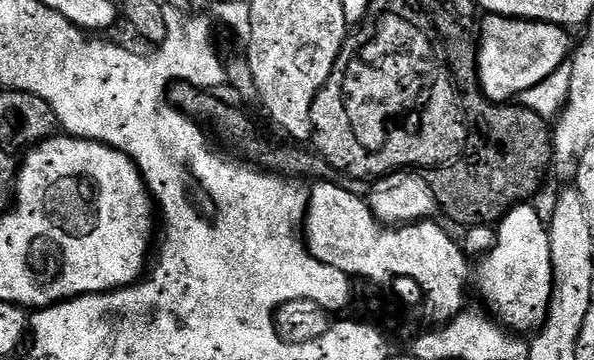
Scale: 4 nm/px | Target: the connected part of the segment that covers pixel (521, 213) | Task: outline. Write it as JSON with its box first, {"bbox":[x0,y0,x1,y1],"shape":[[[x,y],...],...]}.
{"bbox":[480,202,553,332],"shape":[[[532,202],[512,207],[504,219],[496,224],[496,243],[493,250],[480,260],[481,295],[489,302],[488,310],[510,332],[536,332],[549,315],[549,301],[553,296],[553,266],[551,241],[546,220],[541,220]]]}

